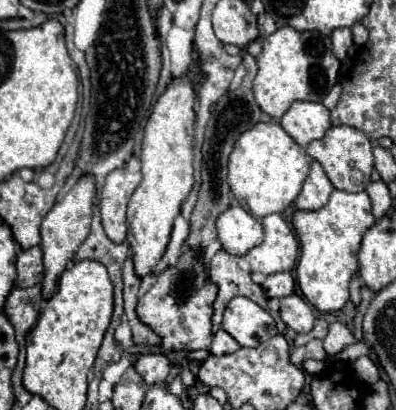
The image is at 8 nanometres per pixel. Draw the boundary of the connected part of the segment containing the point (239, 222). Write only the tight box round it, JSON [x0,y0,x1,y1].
[216,205,264,255]

